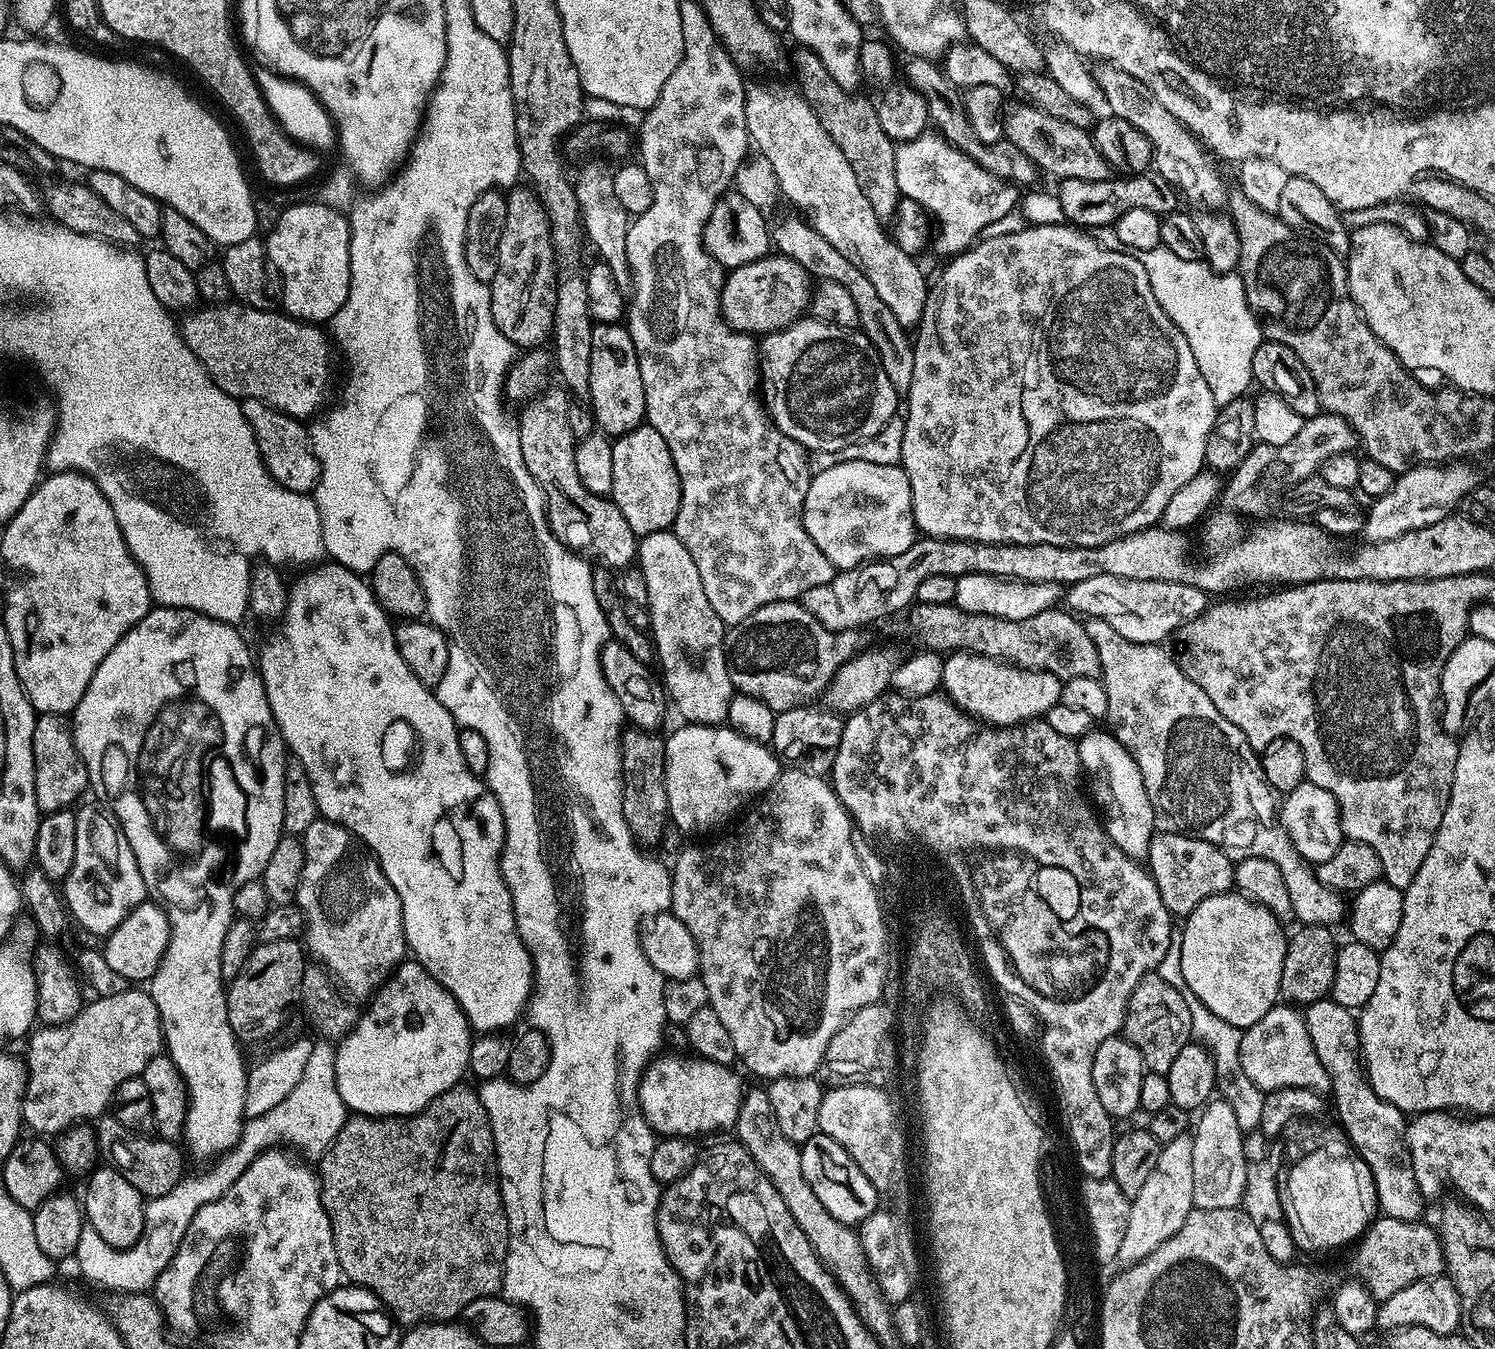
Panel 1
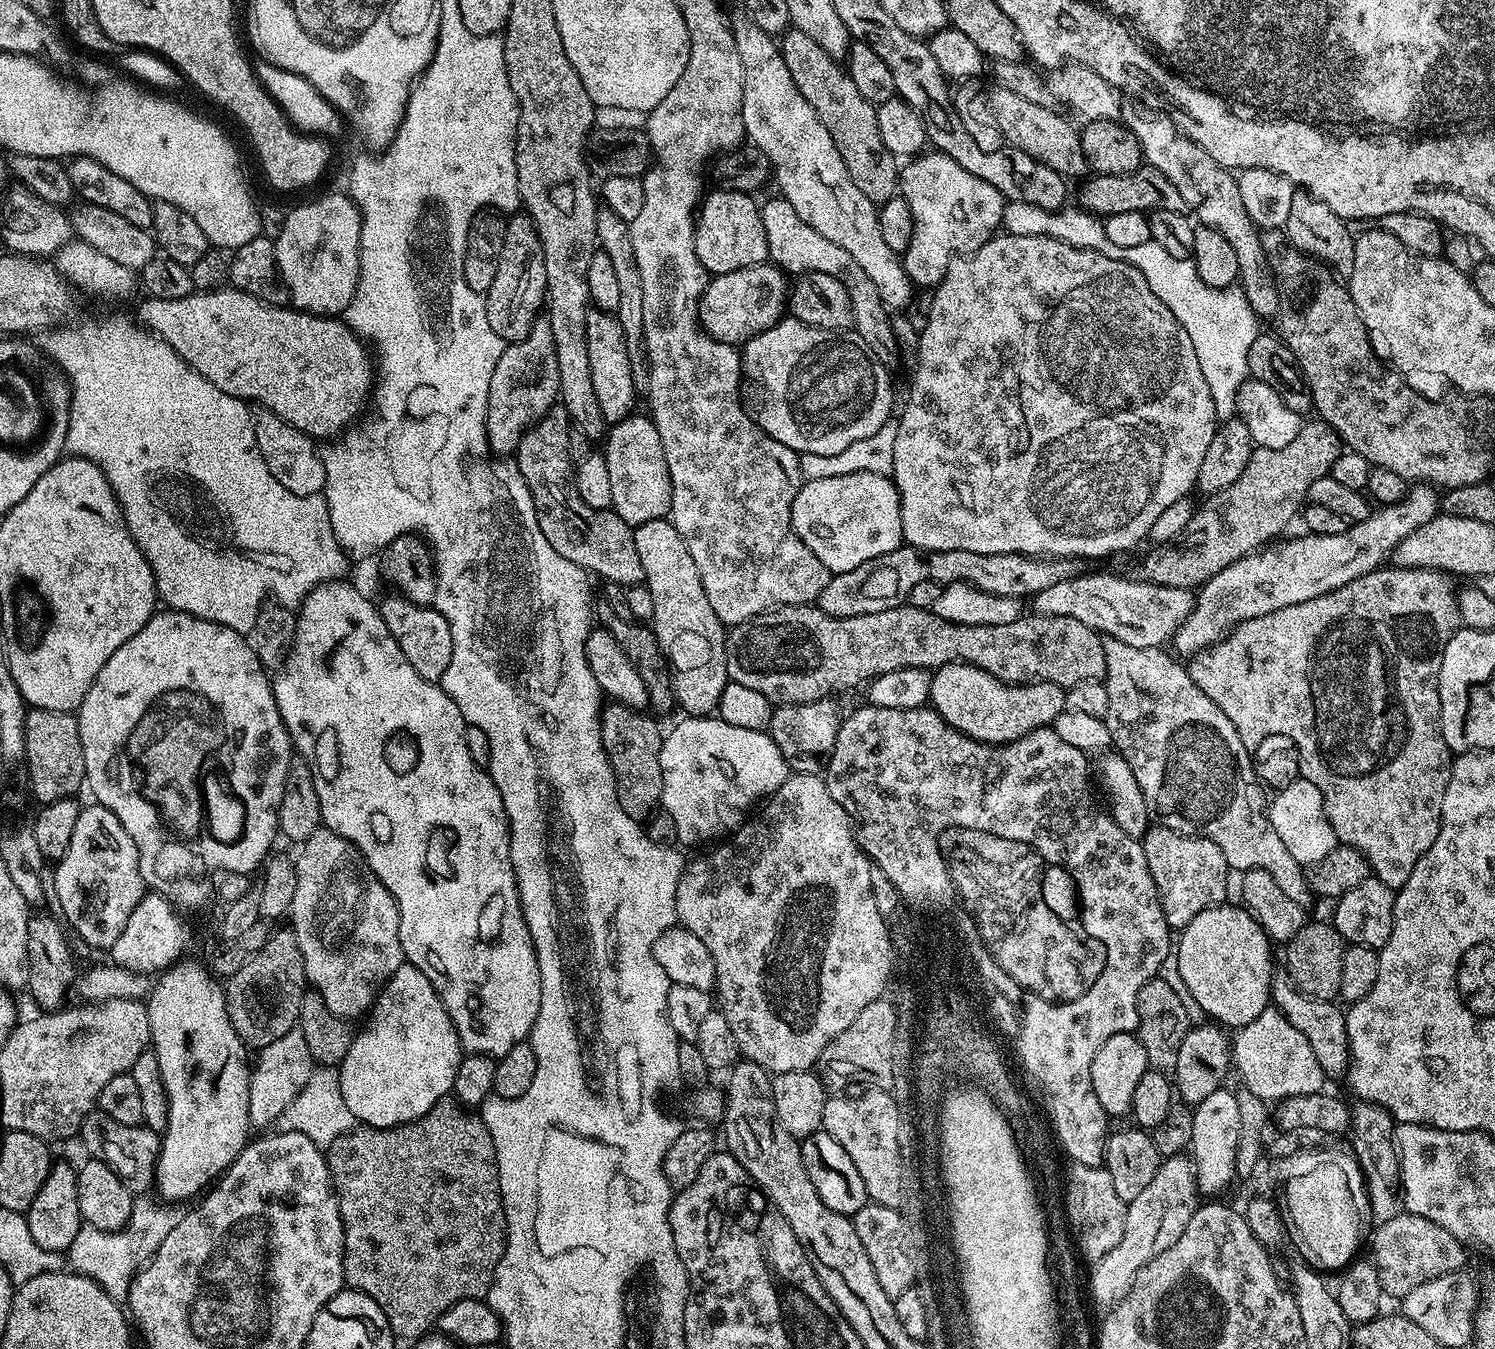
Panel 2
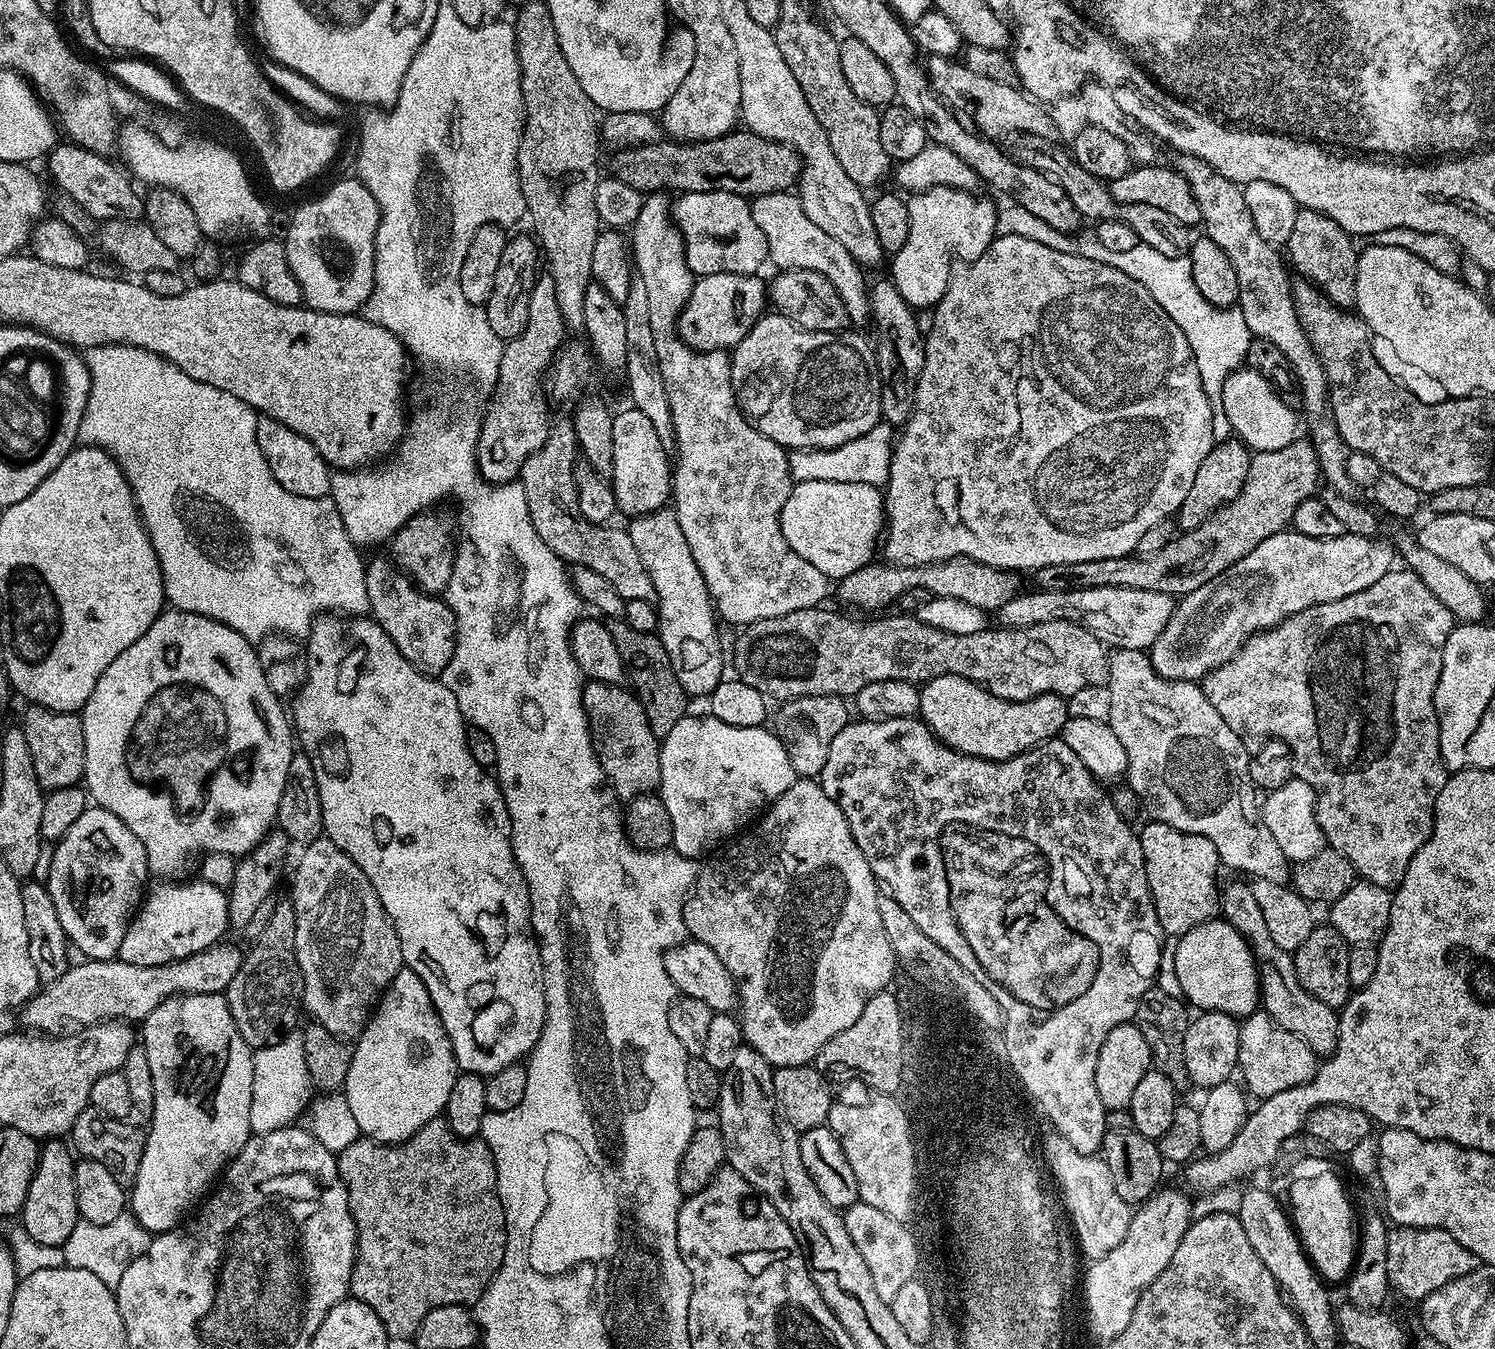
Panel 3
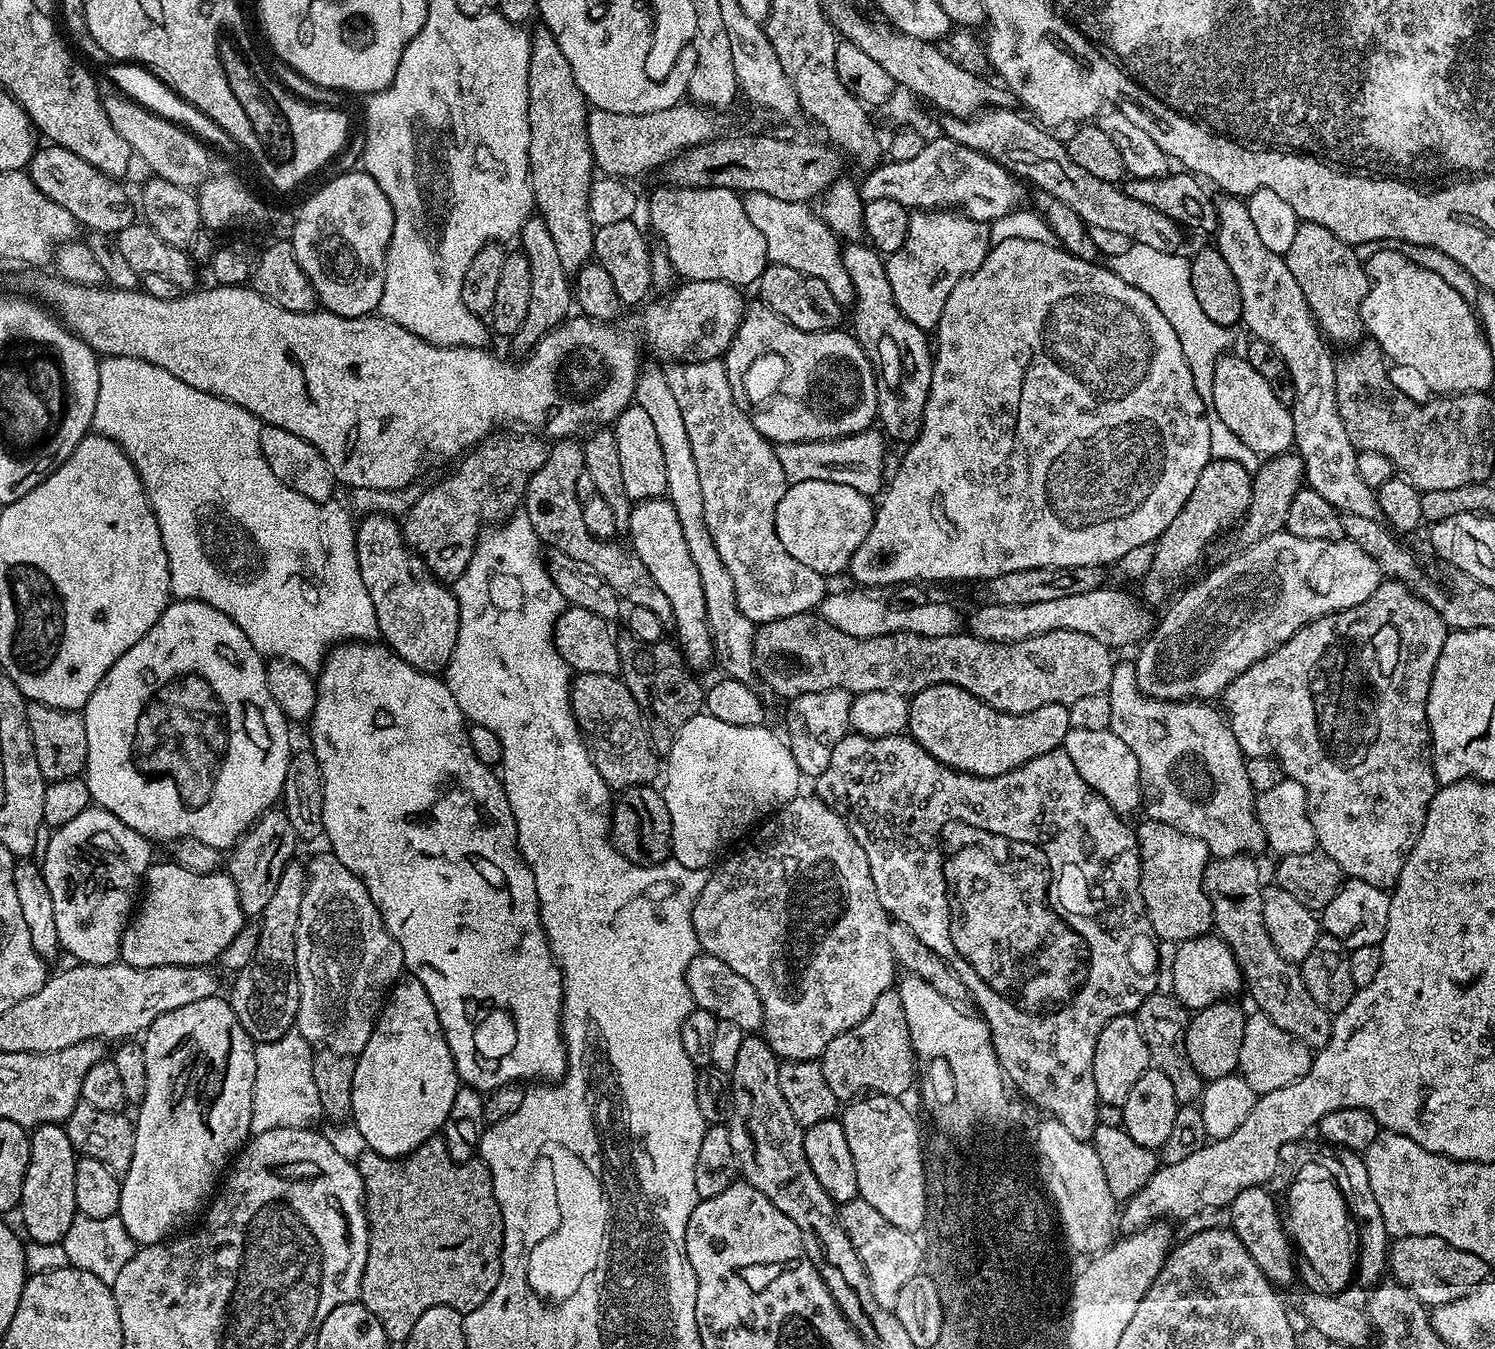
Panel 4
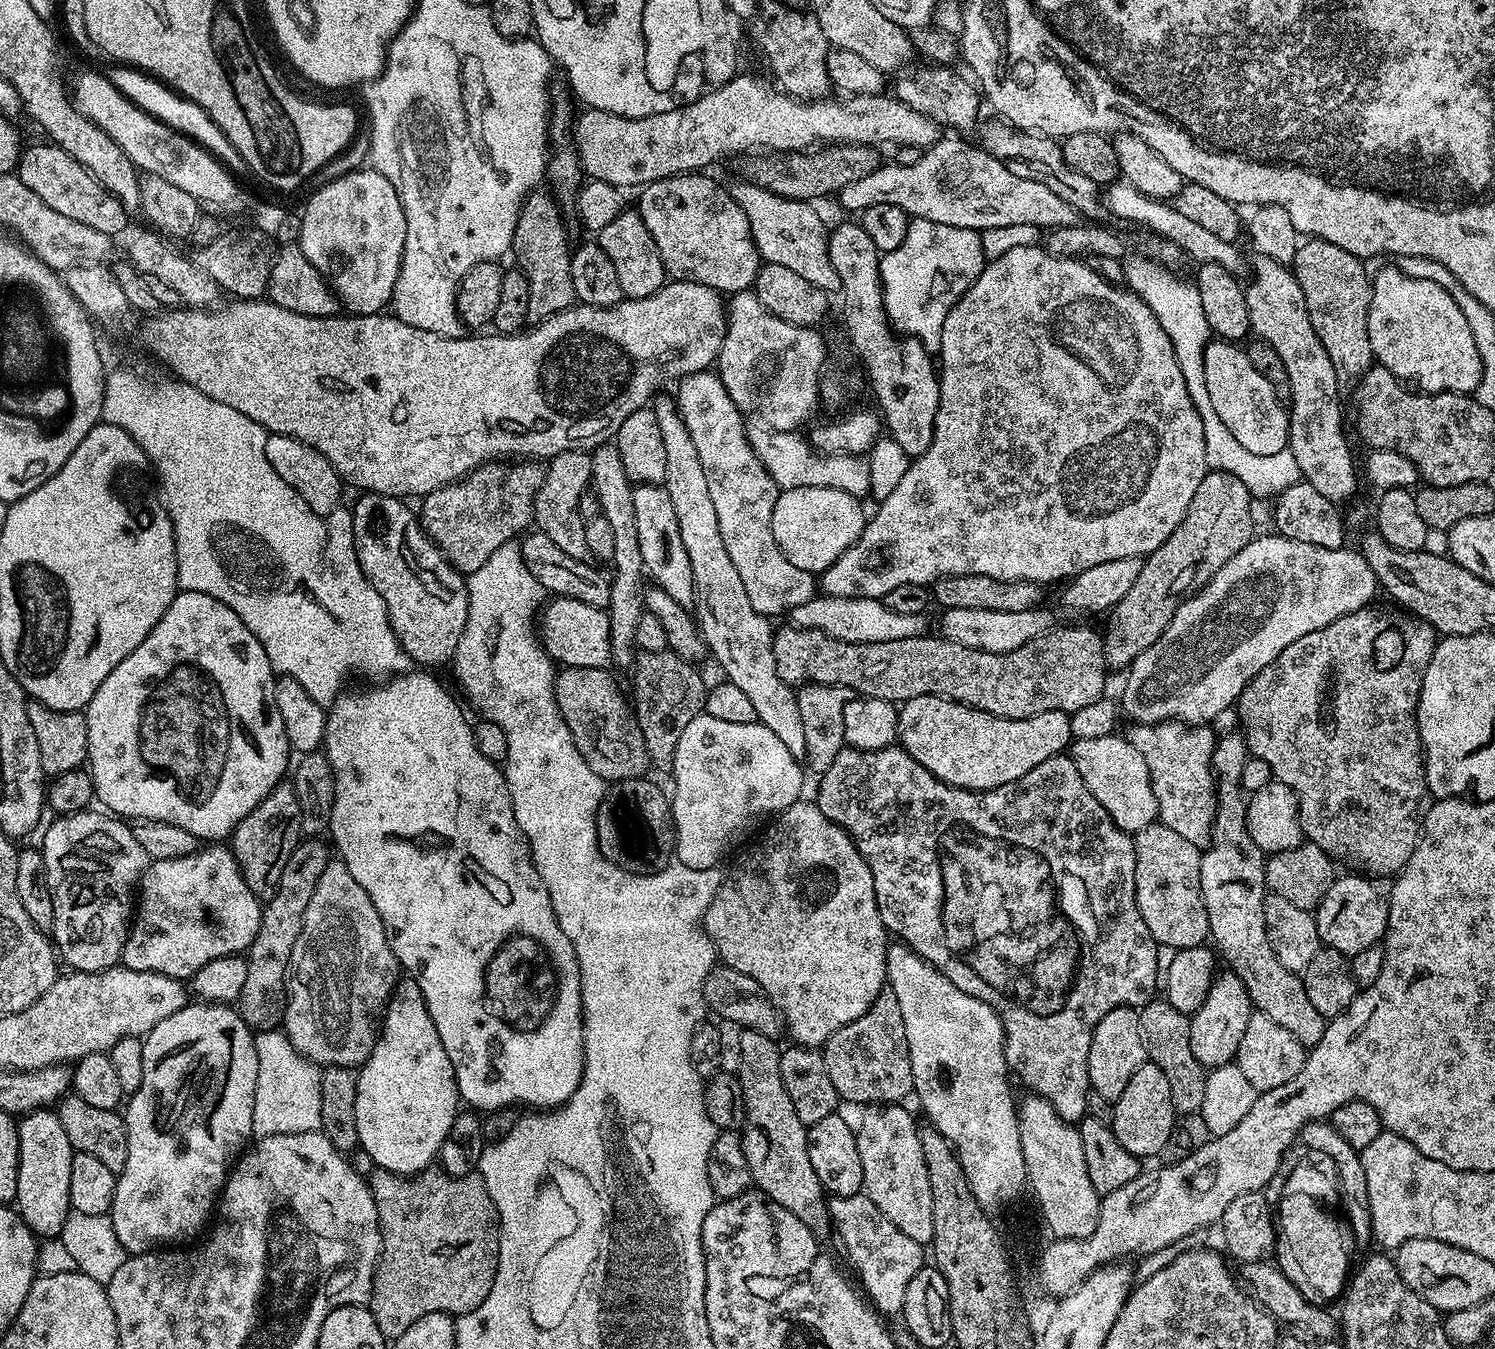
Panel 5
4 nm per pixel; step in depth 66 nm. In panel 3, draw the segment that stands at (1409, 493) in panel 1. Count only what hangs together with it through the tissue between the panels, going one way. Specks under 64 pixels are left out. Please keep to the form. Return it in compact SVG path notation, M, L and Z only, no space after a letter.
M1285 530L1266 538L1266 542L1258 542L1258 546L1254 546L1246 558L1234 562L1234 566L1218 574L1218 578L1210 578L1206 586L1198 586L1198 590L1183 597L1173 607L1170 622L1166 622L1166 630L1158 634L1150 649L1154 670L1167 680L1203 681L1208 673L1230 662L1230 658L1234 658L1234 654L1238 654L1243 644L1256 633L1278 626L1286 618L1310 606L1338 602L1338 598L1346 598L1346 594L1358 594L1358 590L1374 586L1382 574L1394 568L1393 545L1387 539L1380 539L1355 536L1349 532L1334 538L1306 538L1306 534Z

